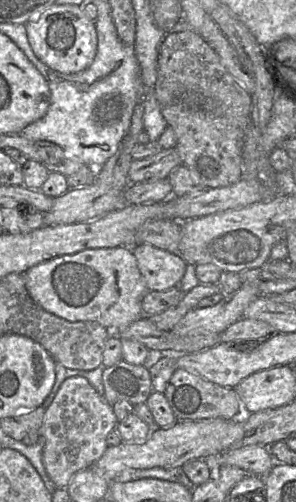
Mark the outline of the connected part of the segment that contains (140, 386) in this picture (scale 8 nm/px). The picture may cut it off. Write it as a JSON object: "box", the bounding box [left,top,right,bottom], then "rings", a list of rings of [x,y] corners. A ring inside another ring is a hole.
{"box":[103,360,154,406],"rings":[[[125,360],[107,367],[103,372],[105,399],[110,405],[126,400],[134,406],[145,403],[154,391],[146,365],[134,365]]]}

